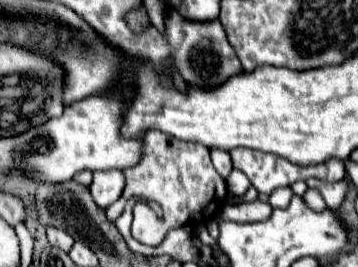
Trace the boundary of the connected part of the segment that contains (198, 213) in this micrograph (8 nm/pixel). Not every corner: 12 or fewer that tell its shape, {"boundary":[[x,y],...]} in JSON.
{"boundary":[[161,131],[123,171],[115,221],[131,197],[157,201],[161,223],[135,233],[159,245],[173,227],[205,223],[227,197],[209,149]]}

